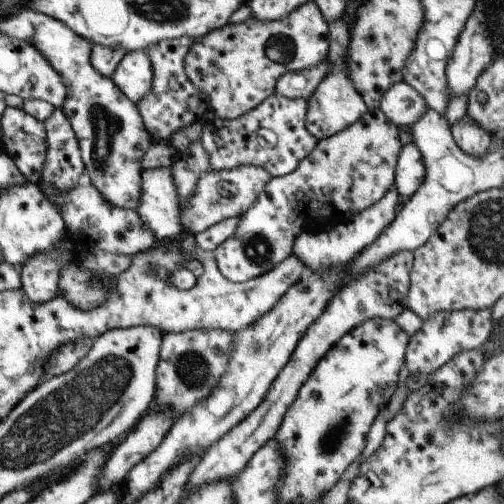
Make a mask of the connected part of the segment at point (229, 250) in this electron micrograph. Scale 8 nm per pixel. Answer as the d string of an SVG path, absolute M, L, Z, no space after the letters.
M367 109L354 124L342 132L319 140L316 148L299 162L296 170L284 176L272 177L272 180L266 183L256 203L240 217L236 232L216 247L215 259L224 278L243 283L276 268L293 254L296 236L307 230L304 222L308 212L316 216L322 215L323 220L340 222L376 204L388 192L388 188L395 184L396 165L402 145L399 127L390 121L381 109Z

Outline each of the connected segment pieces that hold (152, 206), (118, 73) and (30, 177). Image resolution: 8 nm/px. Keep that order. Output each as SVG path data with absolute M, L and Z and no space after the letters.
M150 168L141 171L140 202L136 214L144 228L152 231L156 241L175 240L183 233L180 224L180 202L172 168Z
M144 51L126 53L111 76L115 86L136 104L152 90L153 78L152 63Z
M6 107L1 118L1 141L27 182L39 185L48 150L44 123L24 109Z

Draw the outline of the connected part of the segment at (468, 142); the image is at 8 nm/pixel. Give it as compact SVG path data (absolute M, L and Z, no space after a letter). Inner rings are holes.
M464 116L460 122L452 124L451 131L456 144L472 156L484 156L494 141L493 135L472 122L470 116Z

